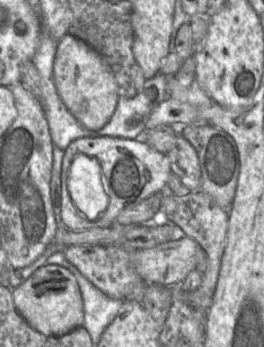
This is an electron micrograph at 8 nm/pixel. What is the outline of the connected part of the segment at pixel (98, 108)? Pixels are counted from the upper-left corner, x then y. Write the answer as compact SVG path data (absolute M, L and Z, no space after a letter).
M71 34L64 35L57 43L53 77L60 99L85 128L98 130L110 120L119 98L118 87L111 69L94 48Z

